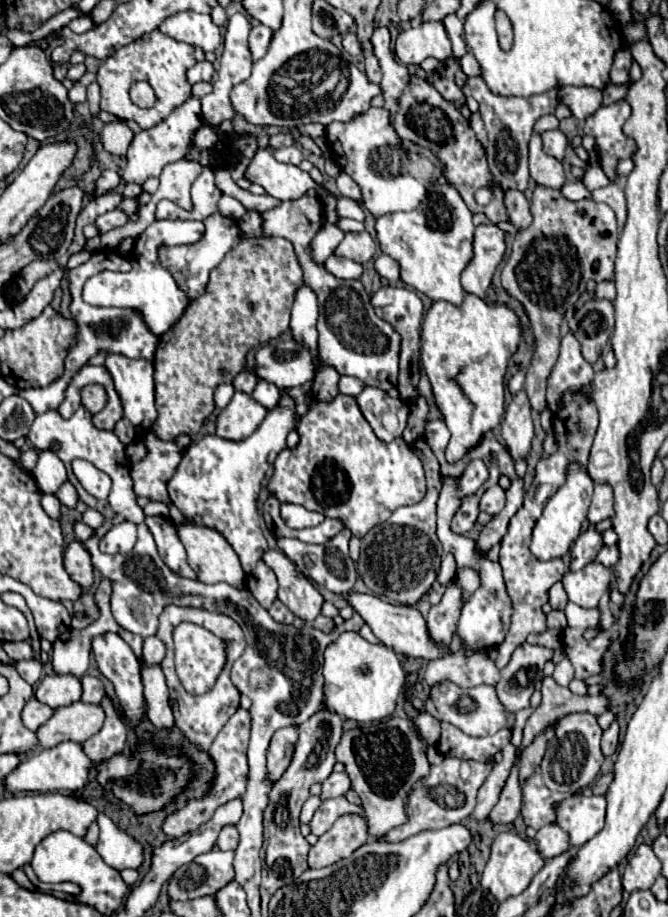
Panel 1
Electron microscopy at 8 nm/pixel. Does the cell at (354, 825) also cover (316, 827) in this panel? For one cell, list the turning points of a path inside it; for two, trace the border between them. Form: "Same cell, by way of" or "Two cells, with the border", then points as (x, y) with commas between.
Two cells, with the border (318, 837), (325, 834), (327, 830), (330, 830), (331, 826), (333, 826), (333, 824), (341, 816), (352, 814), (361, 816), (361, 818), (366, 819)

